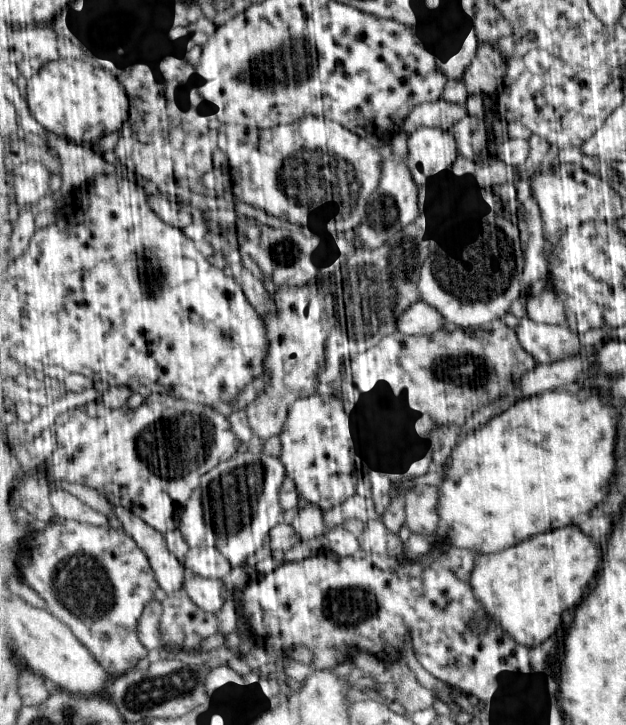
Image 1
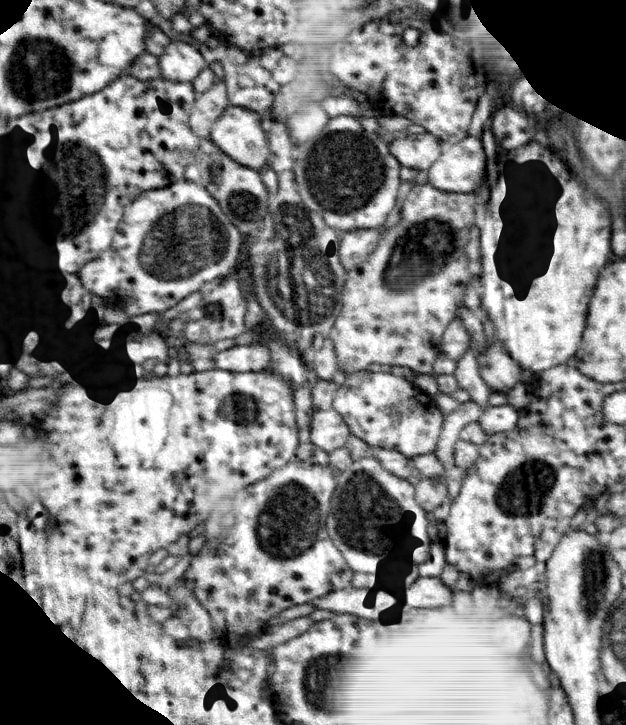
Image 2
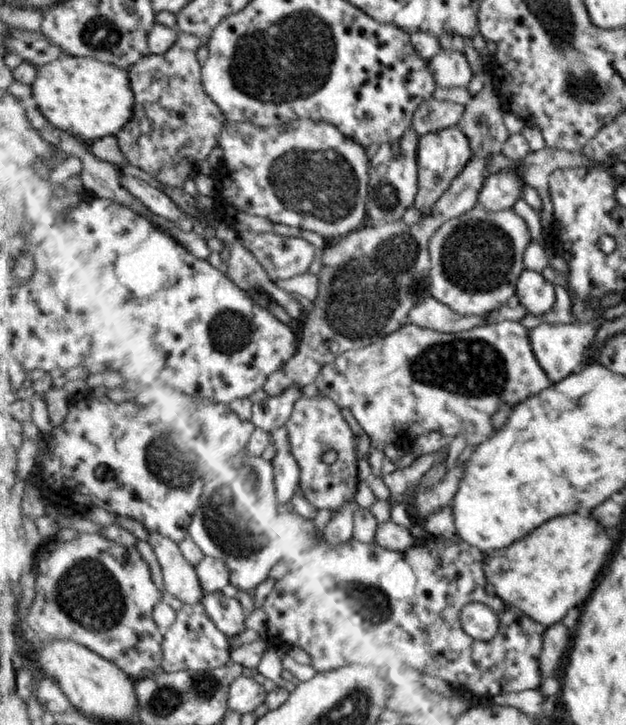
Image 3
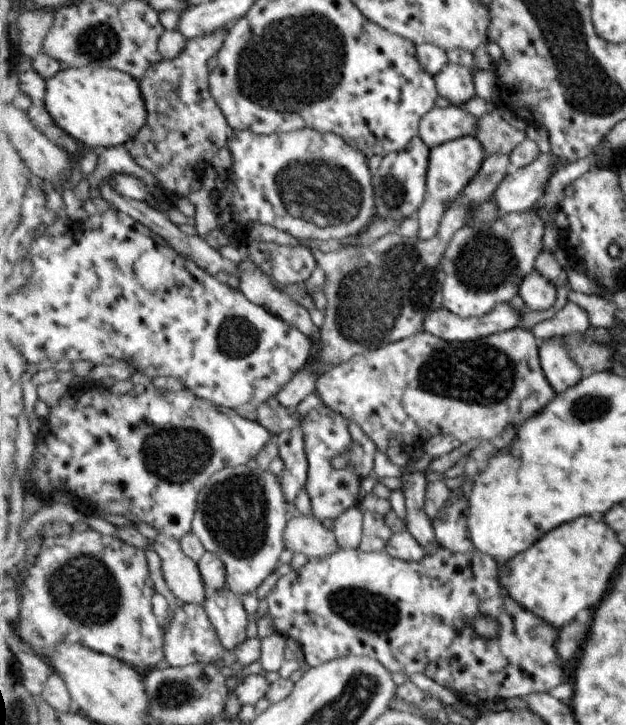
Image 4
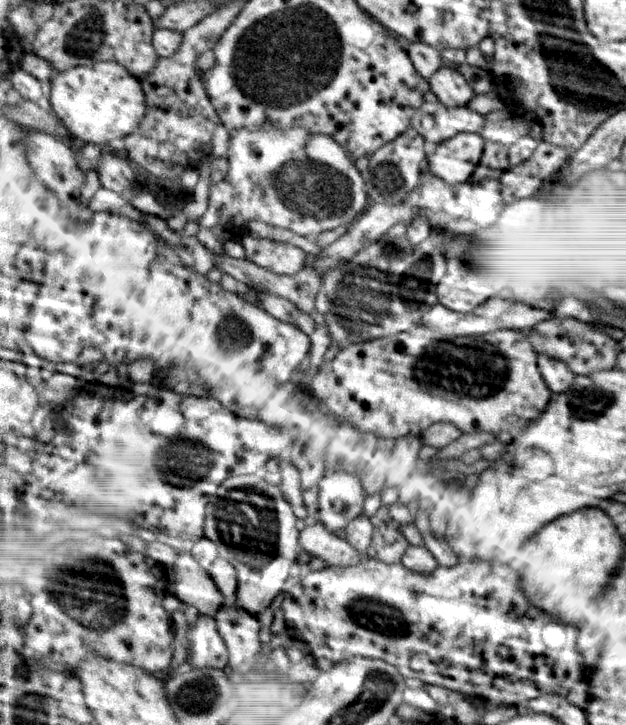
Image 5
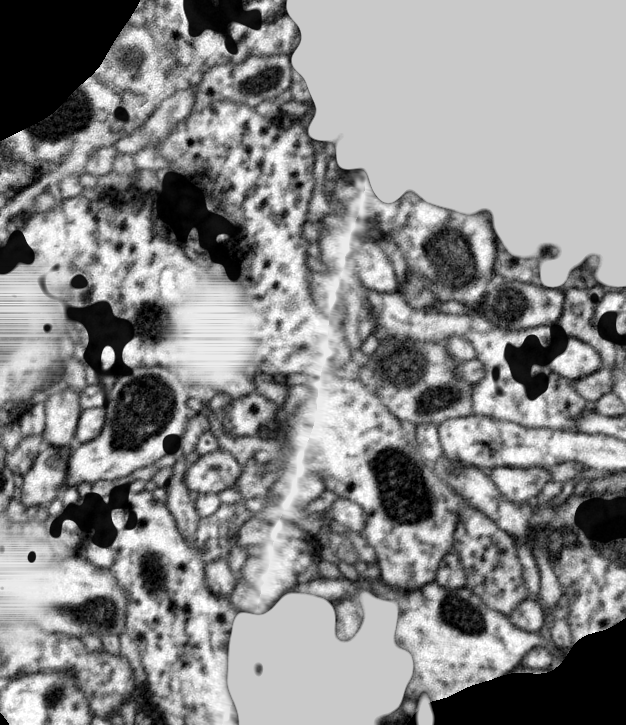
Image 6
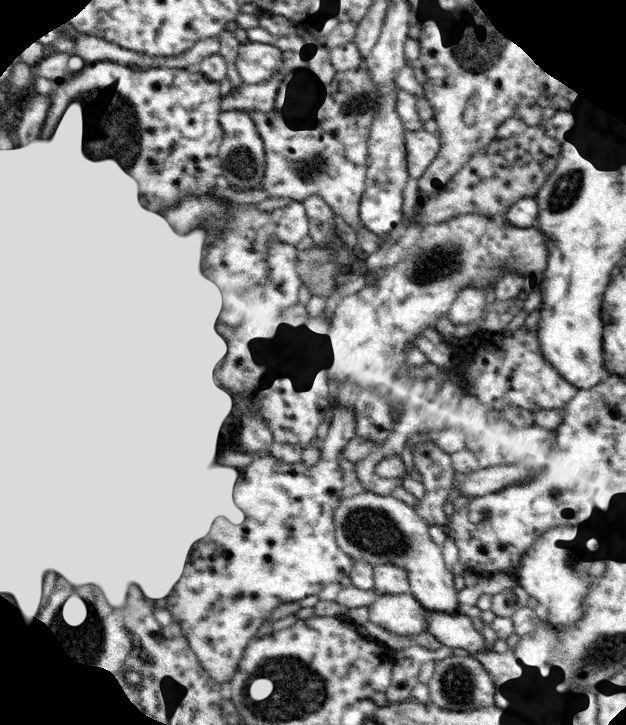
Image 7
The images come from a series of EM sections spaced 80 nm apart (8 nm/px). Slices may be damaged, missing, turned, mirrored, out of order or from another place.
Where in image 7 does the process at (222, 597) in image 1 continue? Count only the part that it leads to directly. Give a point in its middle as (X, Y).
(457, 630)

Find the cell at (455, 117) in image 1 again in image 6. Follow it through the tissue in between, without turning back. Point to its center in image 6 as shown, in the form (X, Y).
(578, 323)

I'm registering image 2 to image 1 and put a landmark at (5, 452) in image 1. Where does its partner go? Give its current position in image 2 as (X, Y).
(181, 655)

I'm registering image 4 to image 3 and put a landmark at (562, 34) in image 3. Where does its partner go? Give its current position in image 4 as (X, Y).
(566, 40)

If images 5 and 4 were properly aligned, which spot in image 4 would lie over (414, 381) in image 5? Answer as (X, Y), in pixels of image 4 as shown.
(422, 387)

